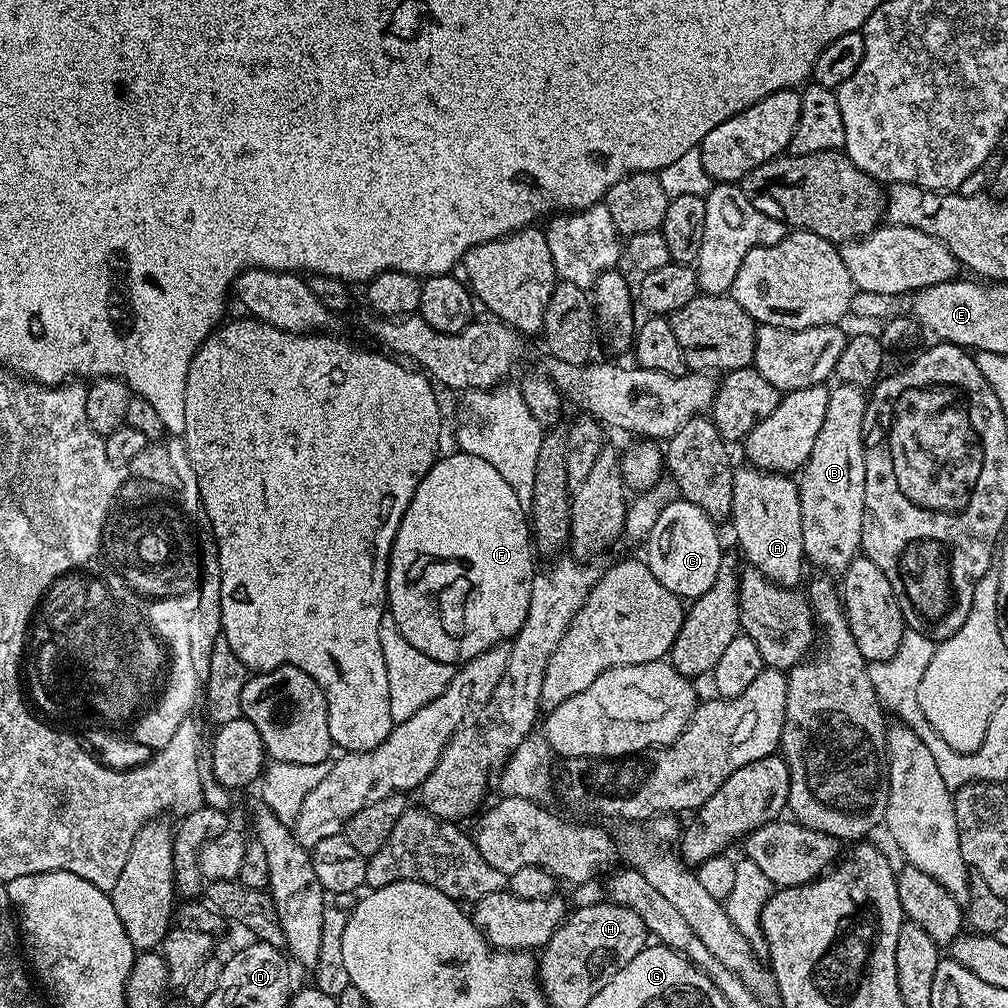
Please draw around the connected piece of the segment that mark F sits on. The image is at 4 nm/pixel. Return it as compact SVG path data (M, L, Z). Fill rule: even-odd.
M459 450L453 451L453 456L441 455L433 464L431 470L422 478L418 490L414 490L414 498L410 506L406 506L406 514L396 531L396 537L392 543L392 556L388 559L388 602L387 611L394 618L400 633L414 646L414 650L422 650L430 658L434 658L443 664L459 666L464 661L490 650L495 644L503 644L511 641L526 622L526 614L530 606L530 590L532 589L532 556L534 557L534 545L530 531L530 520L526 515L526 509L522 502L518 502L518 494L510 490L506 478L486 462L486 458L478 458L474 454L466 454Z

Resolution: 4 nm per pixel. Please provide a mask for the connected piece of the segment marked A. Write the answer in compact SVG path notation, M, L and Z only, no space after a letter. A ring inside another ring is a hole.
M751 466L737 467L732 473L734 492L730 525L736 531L736 540L744 551L747 563L758 569L770 582L781 588L795 589L800 579L803 581L806 557L802 546L802 510L800 509L800 490L797 481L791 475L779 472L766 472Z

